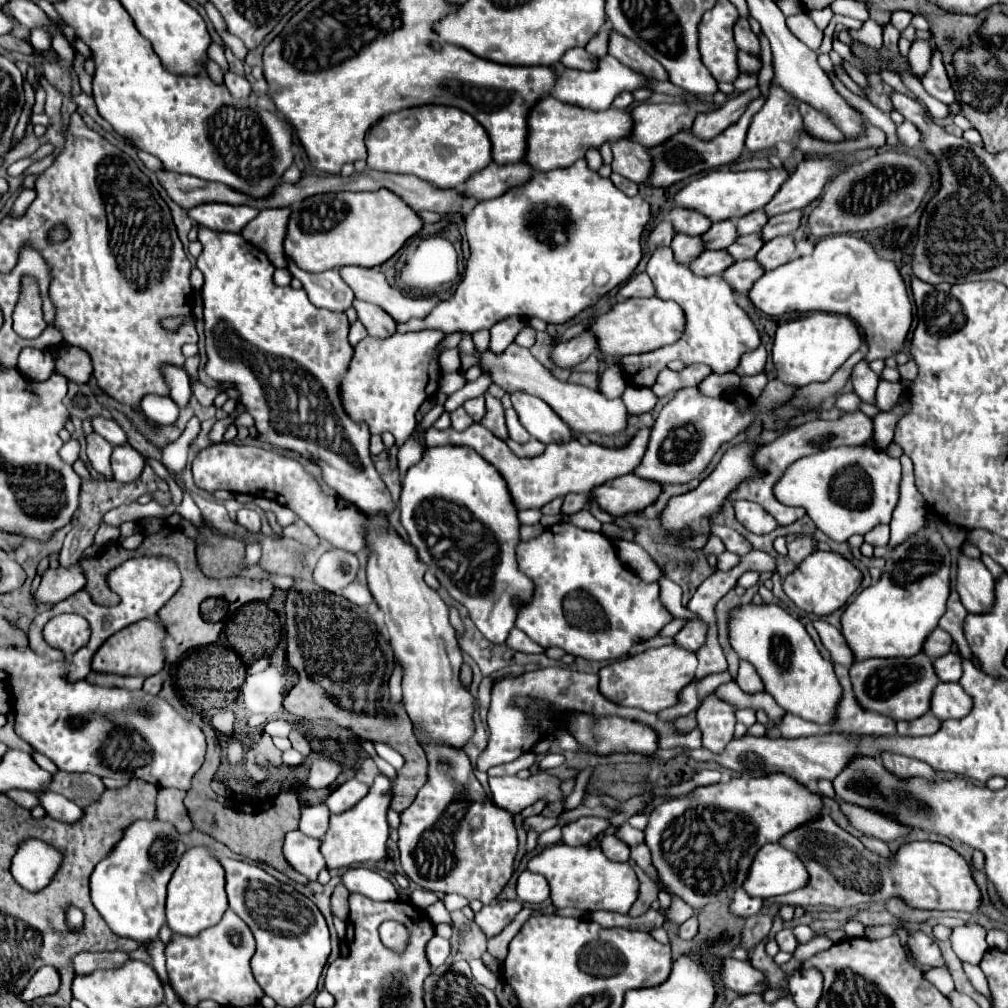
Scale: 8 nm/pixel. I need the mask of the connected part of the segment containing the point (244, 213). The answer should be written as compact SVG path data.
M203 203L189 209L189 217L199 225L213 231L241 233L241 229L259 215L255 207L247 205L227 205L227 203Z

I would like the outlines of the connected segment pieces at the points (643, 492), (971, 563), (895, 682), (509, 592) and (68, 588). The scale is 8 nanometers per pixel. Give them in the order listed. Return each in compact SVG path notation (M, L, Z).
M623 475L619 479L611 479L593 489L593 501L599 503L603 511L613 517L621 517L625 513L635 513L647 507L657 499L661 485L651 481L643 481L633 475Z
M965 553L957 557L957 593L969 613L985 613L993 603L995 579L991 571Z
M917 653L909 659L867 659L853 663L851 669L853 693L859 705L873 713L883 713L895 721L913 721L929 711L929 701L935 685L939 683L931 659L925 653Z
M427 447L423 459L413 465L403 479L399 507L401 523L409 533L409 541L417 547L421 561L429 565L431 573L437 575L451 597L467 607L469 617L491 643L505 643L515 625L513 599L529 599L533 583L517 569L515 545L519 543L519 519L499 471L471 447Z
M80 560L75 565L56 569L48 568L43 571L41 585L35 593L35 597L43 603L57 603L67 595L73 595L86 583L85 575L81 569Z

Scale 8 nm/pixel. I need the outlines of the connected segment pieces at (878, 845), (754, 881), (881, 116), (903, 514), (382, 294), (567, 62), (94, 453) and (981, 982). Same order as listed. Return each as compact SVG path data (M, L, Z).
M863 837L861 839L861 843L871 851L871 853L875 853L875 855L879 855L879 857L891 857L891 851L889 851L889 847L883 843L883 841L879 841L879 839L871 839L871 837Z
M769 843L759 849L743 889L751 897L775 897L799 889L807 883L807 871L795 853L783 849L779 843Z
M828 73L837 92L847 99L847 102L857 109L865 119L876 127L882 128L887 136L887 144L896 146L898 138L896 134L896 125L891 120L889 114L875 107L869 100L863 99L849 91L841 81L832 74Z
M903 455L901 465L903 465L901 499L893 511L891 539L887 549L895 549L895 545L901 545L907 537L913 537L925 525L925 517L927 517L927 503L923 501L923 495L915 485L911 459Z
M341 267L341 277L355 291L359 301L367 301L385 309L397 323L407 323L409 319L423 319L441 301L439 297L409 297L399 289L391 287L379 269L367 267Z
M573 47L573 49L569 49L569 51L563 55L561 63L563 63L565 67L575 67L575 69L591 69L591 67L597 63L597 59L595 59L593 55L589 55L583 47Z
M97 433L87 435L87 457L93 465L95 471L99 471L105 479L111 479L111 467L109 467L109 457L113 453L113 445L99 437Z
M963 965L963 971L967 973L971 985L989 999L989 987L987 987L987 981L985 981L985 975L983 975L981 967L979 965Z

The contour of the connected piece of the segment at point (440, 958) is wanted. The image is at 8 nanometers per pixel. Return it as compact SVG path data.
M435 935L435 937L427 943L427 959L429 959L429 963L431 963L433 969L439 967L439 965L443 965L443 963L447 961L449 953L451 953L449 941L443 939L443 937L439 937L439 935Z

